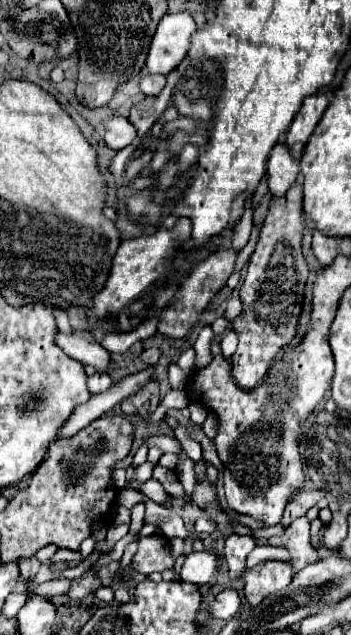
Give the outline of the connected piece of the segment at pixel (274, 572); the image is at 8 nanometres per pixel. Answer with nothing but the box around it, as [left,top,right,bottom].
[245,560,293,606]

